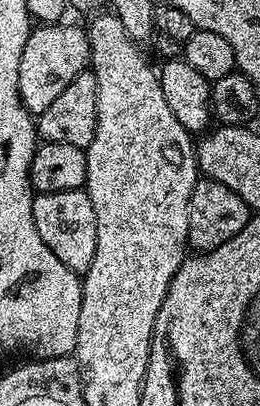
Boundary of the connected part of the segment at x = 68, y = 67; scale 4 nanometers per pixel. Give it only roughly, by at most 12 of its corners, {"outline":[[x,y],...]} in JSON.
{"outline":[[32,27],[19,97],[43,112],[91,62],[82,27]]}

